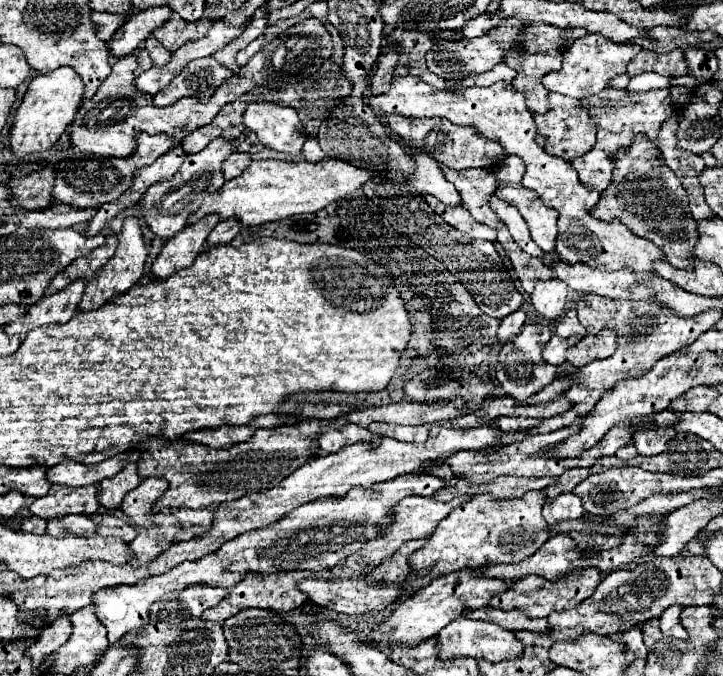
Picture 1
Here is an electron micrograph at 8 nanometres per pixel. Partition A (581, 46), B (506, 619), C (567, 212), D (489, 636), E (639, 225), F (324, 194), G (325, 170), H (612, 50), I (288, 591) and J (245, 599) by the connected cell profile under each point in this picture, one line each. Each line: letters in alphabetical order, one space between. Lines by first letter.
A H
B
C
D
E
F G
I J

